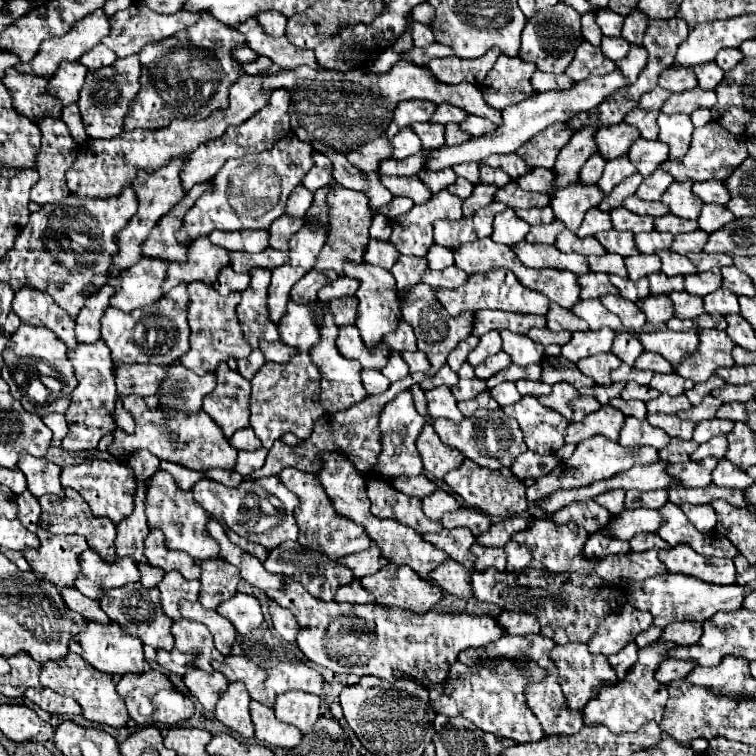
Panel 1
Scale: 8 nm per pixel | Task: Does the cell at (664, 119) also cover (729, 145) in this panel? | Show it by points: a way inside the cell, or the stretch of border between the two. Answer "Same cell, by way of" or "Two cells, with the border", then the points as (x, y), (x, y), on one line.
Two cells, with the border (669, 159), (681, 157), (682, 155), (685, 155), (687, 153), (687, 150), (689, 150), (690, 146), (690, 141), (692, 140), (692, 133), (694, 128)

